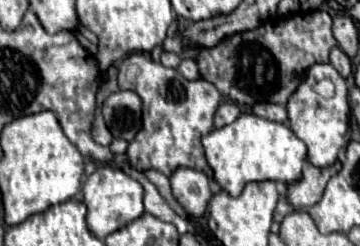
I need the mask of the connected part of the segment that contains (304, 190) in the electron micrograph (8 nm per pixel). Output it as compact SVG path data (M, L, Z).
M305 162L305 170L301 172L301 178L297 182L287 184L285 198L293 208L307 210L309 206L317 204L323 196L323 190L333 174L337 174L341 168L341 162L337 162L333 168L317 168L309 162Z

